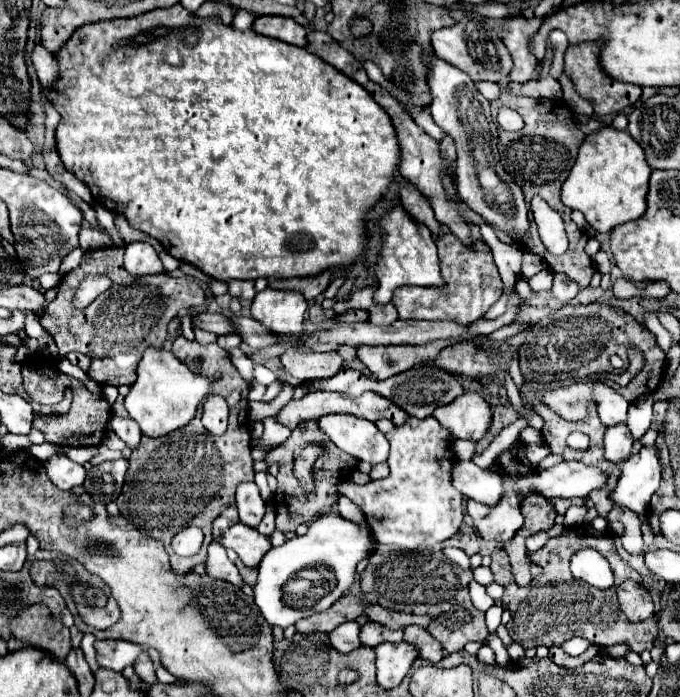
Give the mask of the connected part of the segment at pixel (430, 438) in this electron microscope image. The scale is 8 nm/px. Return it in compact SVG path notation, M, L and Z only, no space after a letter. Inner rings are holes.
M408 416L408 420L388 432L386 438L390 442L390 476L364 486L346 480L340 484L338 494L360 506L378 544L414 550L448 540L458 532L464 520L464 494L452 486L452 464L456 456L452 452L450 432L434 416L424 420Z

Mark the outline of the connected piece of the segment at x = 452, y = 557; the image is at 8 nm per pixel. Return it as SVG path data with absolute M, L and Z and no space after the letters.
M447 548L444 549L442 553L446 558L448 558L448 560L457 563L461 567L470 567L470 558L465 554L464 551L457 548Z

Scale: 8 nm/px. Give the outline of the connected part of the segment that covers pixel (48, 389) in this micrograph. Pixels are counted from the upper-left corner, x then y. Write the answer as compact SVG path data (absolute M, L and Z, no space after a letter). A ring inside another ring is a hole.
M28 362L22 368L22 380L24 380L24 388L30 396L30 400L38 402L38 404L48 404L54 406L62 400L64 390L72 388L72 380L70 376L56 376L56 378L46 378L46 374L40 370L40 366Z

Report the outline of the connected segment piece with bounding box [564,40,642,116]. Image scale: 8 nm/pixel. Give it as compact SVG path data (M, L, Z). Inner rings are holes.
M600 40L568 46L568 50L566 50L566 62L564 62L564 74L572 80L576 92L578 92L582 98L586 98L586 100L592 102L594 112L596 112L598 116L618 114L618 112L622 112L624 108L632 106L632 104L640 98L642 88L640 88L640 86L634 86L634 84L626 84L626 82L616 82L616 80L612 80L610 76L606 76L604 70L600 68L598 52L600 52Z

